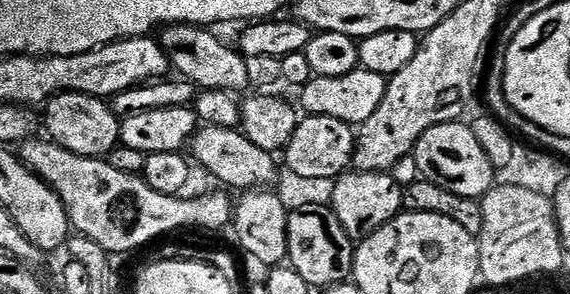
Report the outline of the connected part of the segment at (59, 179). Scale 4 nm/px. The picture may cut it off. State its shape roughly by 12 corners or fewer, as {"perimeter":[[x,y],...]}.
{"perimeter":[[51,140],[20,161],[71,229],[128,254],[175,230],[224,230],[234,202],[154,192]]}

